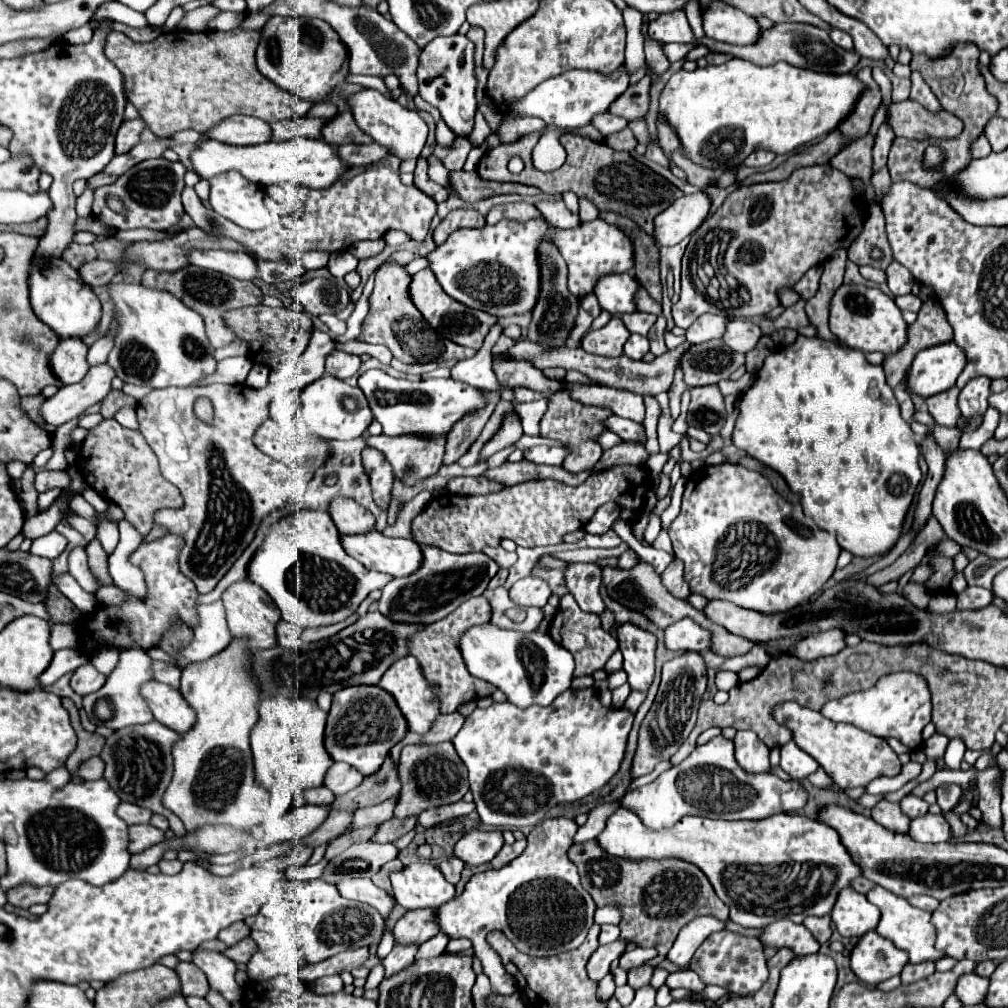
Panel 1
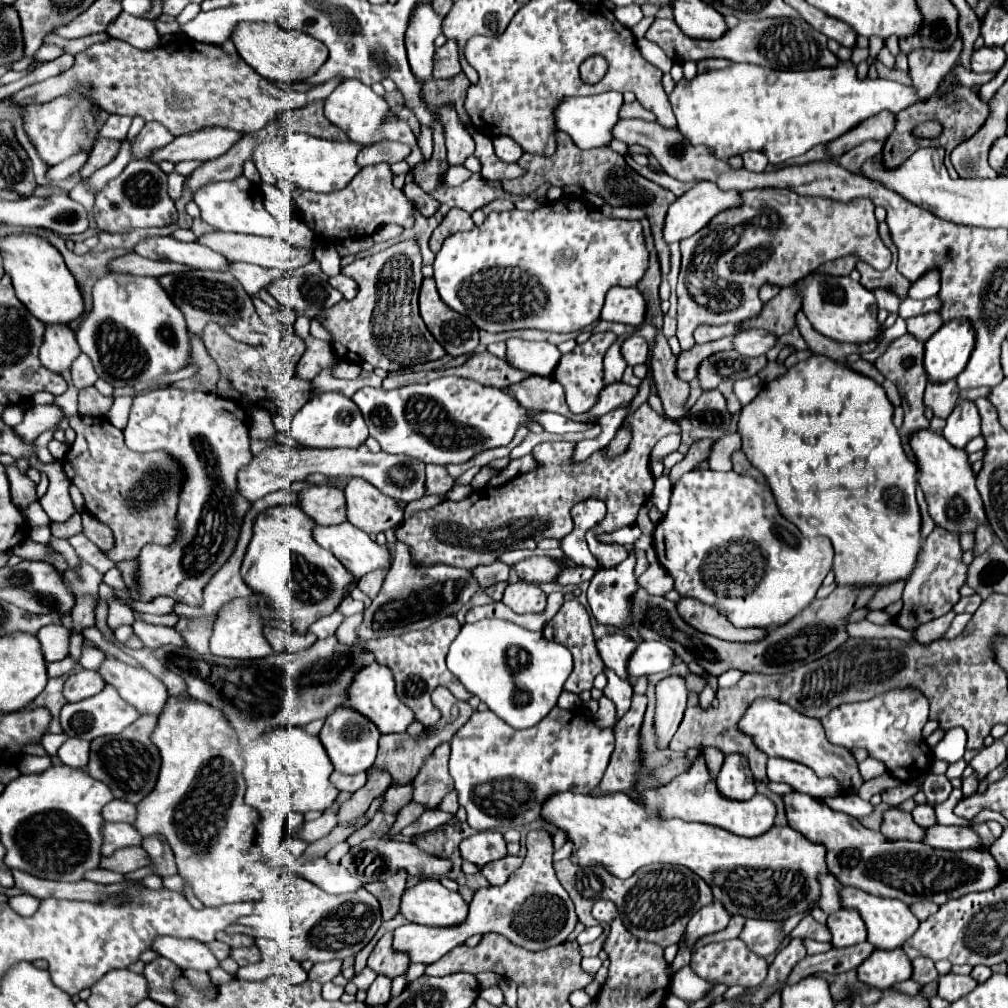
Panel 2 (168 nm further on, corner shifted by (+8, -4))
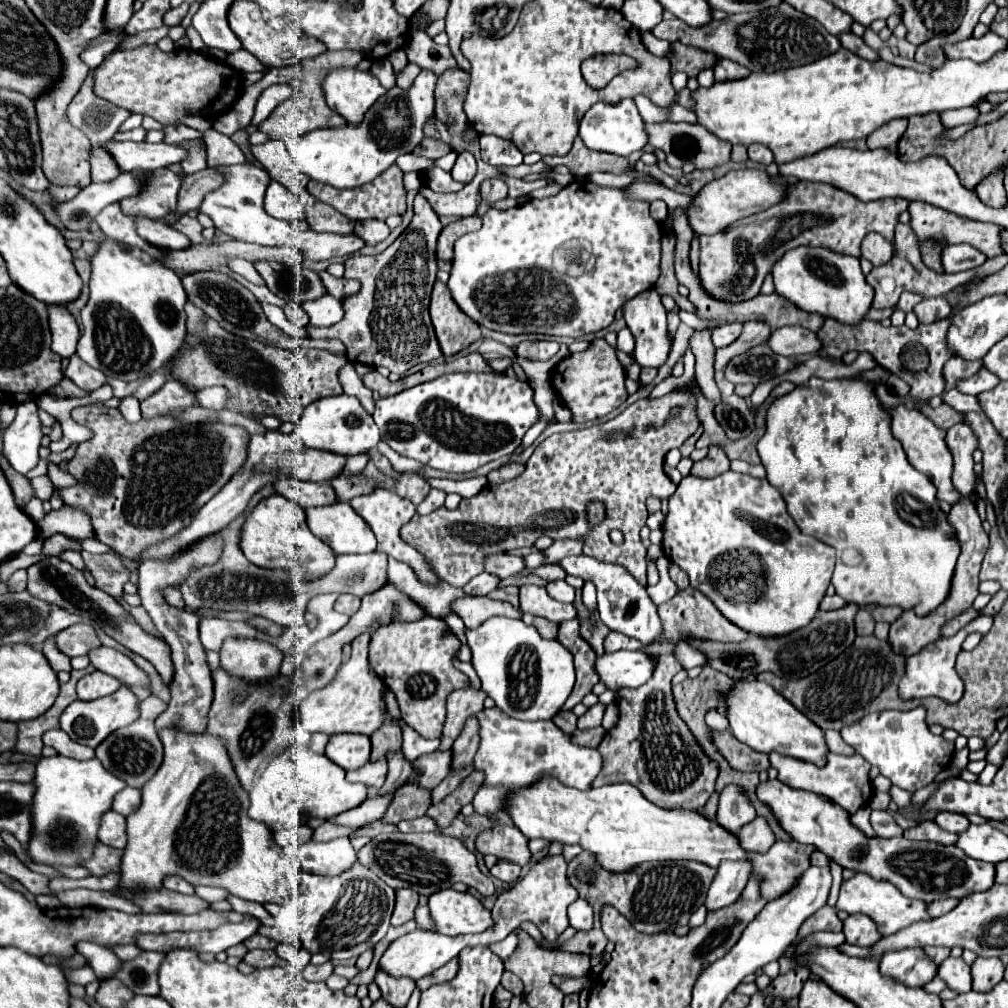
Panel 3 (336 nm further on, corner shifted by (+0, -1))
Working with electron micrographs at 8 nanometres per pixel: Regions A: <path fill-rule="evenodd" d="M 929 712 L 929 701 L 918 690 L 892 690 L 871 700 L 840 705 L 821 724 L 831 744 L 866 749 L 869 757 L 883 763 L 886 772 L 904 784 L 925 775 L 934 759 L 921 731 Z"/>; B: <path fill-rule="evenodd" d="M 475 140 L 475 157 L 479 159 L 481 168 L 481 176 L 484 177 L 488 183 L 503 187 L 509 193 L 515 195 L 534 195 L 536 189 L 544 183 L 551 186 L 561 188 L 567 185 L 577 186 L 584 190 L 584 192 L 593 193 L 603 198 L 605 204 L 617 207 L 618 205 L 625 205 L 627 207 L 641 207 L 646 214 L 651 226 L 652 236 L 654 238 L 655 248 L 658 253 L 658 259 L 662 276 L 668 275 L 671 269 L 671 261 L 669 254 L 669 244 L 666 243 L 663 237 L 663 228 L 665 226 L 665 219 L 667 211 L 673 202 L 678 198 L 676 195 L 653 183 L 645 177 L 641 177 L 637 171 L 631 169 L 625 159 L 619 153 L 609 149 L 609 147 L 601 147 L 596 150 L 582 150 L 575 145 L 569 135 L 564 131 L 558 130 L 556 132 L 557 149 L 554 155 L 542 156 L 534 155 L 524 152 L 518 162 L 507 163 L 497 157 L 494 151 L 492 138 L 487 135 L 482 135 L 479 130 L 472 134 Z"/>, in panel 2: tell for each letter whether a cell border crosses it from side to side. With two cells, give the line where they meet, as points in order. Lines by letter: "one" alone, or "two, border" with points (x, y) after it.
A: one
B: two, border (517, 163), (526, 172), (519, 178), (504, 180), (501, 185)

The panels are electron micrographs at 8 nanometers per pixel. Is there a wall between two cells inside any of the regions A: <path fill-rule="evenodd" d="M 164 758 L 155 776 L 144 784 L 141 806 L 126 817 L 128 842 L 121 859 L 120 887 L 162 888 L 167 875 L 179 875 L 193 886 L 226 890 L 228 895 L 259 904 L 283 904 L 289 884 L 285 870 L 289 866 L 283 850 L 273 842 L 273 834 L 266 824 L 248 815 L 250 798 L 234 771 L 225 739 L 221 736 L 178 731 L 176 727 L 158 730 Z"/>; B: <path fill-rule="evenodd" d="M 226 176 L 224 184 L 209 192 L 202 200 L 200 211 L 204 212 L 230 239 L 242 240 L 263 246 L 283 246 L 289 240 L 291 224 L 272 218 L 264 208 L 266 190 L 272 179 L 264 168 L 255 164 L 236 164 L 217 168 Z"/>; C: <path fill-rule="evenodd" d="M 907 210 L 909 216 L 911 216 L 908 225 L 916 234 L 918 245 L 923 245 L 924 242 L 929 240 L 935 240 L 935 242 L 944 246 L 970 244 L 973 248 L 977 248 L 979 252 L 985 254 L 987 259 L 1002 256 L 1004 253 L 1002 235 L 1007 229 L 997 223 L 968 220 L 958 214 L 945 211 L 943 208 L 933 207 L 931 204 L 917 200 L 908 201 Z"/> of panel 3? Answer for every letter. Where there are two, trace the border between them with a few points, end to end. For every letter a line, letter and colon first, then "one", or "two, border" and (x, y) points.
A: one
B: one
C: one

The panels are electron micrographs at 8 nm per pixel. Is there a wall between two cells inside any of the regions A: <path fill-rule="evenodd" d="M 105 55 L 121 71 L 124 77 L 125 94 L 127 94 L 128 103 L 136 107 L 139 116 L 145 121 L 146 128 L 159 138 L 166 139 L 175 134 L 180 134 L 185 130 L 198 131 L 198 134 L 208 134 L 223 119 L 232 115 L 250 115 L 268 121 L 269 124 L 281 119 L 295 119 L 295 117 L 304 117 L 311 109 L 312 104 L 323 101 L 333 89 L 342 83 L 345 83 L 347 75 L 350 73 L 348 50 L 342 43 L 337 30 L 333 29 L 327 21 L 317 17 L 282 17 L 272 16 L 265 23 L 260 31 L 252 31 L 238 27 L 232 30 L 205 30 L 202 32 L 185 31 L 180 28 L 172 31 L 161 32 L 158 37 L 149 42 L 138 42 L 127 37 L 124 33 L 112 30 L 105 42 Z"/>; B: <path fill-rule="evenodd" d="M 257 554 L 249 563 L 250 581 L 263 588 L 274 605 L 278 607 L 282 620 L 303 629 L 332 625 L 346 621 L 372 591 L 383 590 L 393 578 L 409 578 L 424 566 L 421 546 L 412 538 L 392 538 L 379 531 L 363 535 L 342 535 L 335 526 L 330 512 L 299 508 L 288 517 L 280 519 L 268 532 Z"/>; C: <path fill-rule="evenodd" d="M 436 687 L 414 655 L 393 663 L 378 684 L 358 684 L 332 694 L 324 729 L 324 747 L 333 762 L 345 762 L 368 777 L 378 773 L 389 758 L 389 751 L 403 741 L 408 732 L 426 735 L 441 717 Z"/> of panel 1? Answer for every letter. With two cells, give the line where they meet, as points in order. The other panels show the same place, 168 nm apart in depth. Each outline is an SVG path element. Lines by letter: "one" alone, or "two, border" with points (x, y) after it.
A: two, border (260, 30), (260, 39), (255, 49), (256, 67), (281, 89), (288, 90), (312, 103)
B: two, border (342, 535), (340, 540), (342, 547), (351, 556), (367, 568), (379, 570), (394, 577)
C: two, border (378, 684), (395, 699), (407, 720), (409, 731)

